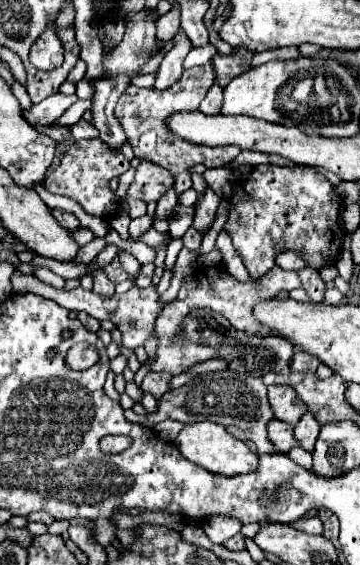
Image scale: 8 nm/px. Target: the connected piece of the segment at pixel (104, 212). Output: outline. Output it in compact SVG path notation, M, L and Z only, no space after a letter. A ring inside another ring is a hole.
M87 139L87 141L77 141L73 143L67 151L65 157L61 159L59 167L51 171L45 179L45 187L49 193L59 193L67 195L69 199L77 201L85 213L95 215L95 217L111 217L117 211L111 211L117 203L119 197L111 189L111 179L119 177L129 169L129 161L121 151L109 151L101 139Z

